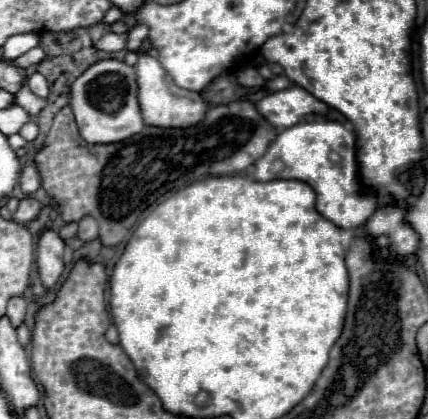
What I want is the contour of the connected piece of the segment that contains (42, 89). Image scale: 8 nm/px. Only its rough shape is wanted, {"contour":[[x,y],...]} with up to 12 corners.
{"contour":[[32,75],[26,83],[38,97],[48,97],[50,87],[44,75]]}

